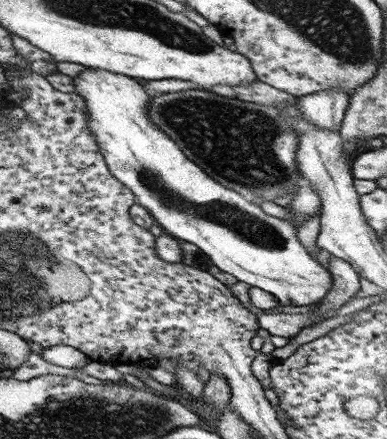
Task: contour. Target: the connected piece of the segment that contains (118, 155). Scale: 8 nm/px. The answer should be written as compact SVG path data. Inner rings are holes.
M86 67L77 77L71 79L75 86L74 93L83 100L87 127L94 133L100 154L110 174L130 189L136 204L149 212L154 222L166 230L166 235L195 244L222 272L231 274L240 282L246 282L250 287L269 292L280 306L315 304L331 289L333 279L330 271L318 264L298 243L294 226L284 219L266 215L249 199L214 182L197 164L185 157L170 137L151 123L146 115L151 93L144 90L134 78Z

